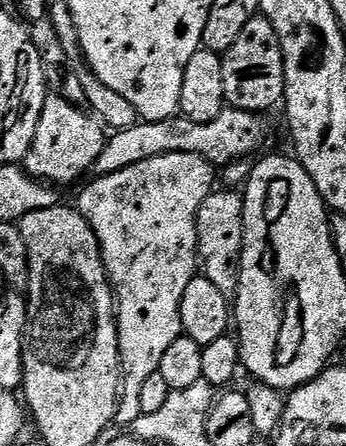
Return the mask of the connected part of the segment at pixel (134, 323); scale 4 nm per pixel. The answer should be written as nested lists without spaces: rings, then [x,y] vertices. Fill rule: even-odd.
[[[166,154],[165,156],[153,156],[153,160],[141,160],[141,164],[133,164],[133,168],[121,168],[121,172],[94,177],[94,181],[89,183],[79,194],[77,209],[83,215],[84,220],[91,225],[93,232],[97,236],[99,250],[103,254],[103,267],[107,269],[107,281],[111,283],[117,303],[121,393],[119,404],[115,407],[114,425],[116,427],[123,426],[123,428],[129,428],[138,417],[143,415],[141,412],[141,387],[145,384],[145,380],[149,380],[149,376],[159,373],[161,356],[165,356],[165,351],[169,348],[169,344],[173,344],[173,340],[177,340],[183,334],[181,296],[185,296],[185,288],[189,288],[189,280],[197,277],[198,224],[195,222],[195,218],[198,216],[198,209],[201,208],[202,202],[213,193],[215,174],[217,174],[216,167],[212,166],[211,163],[201,156]]]

